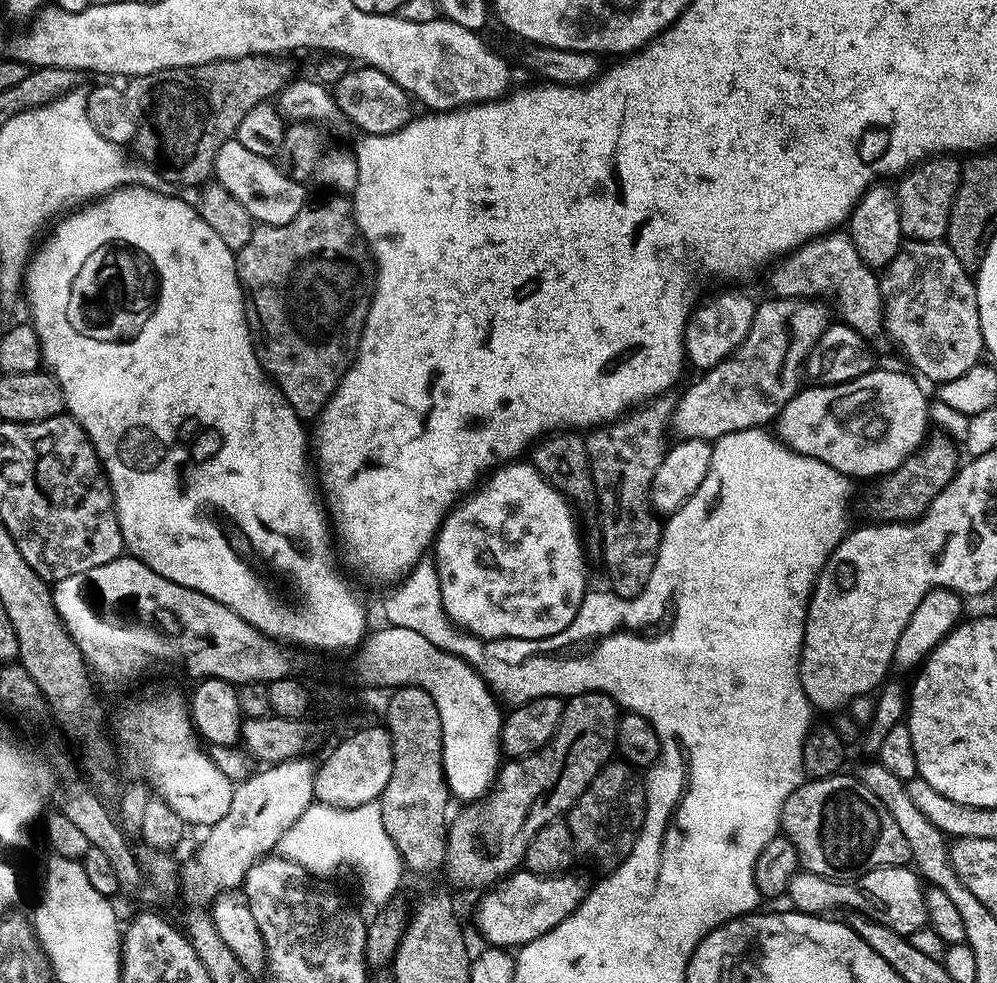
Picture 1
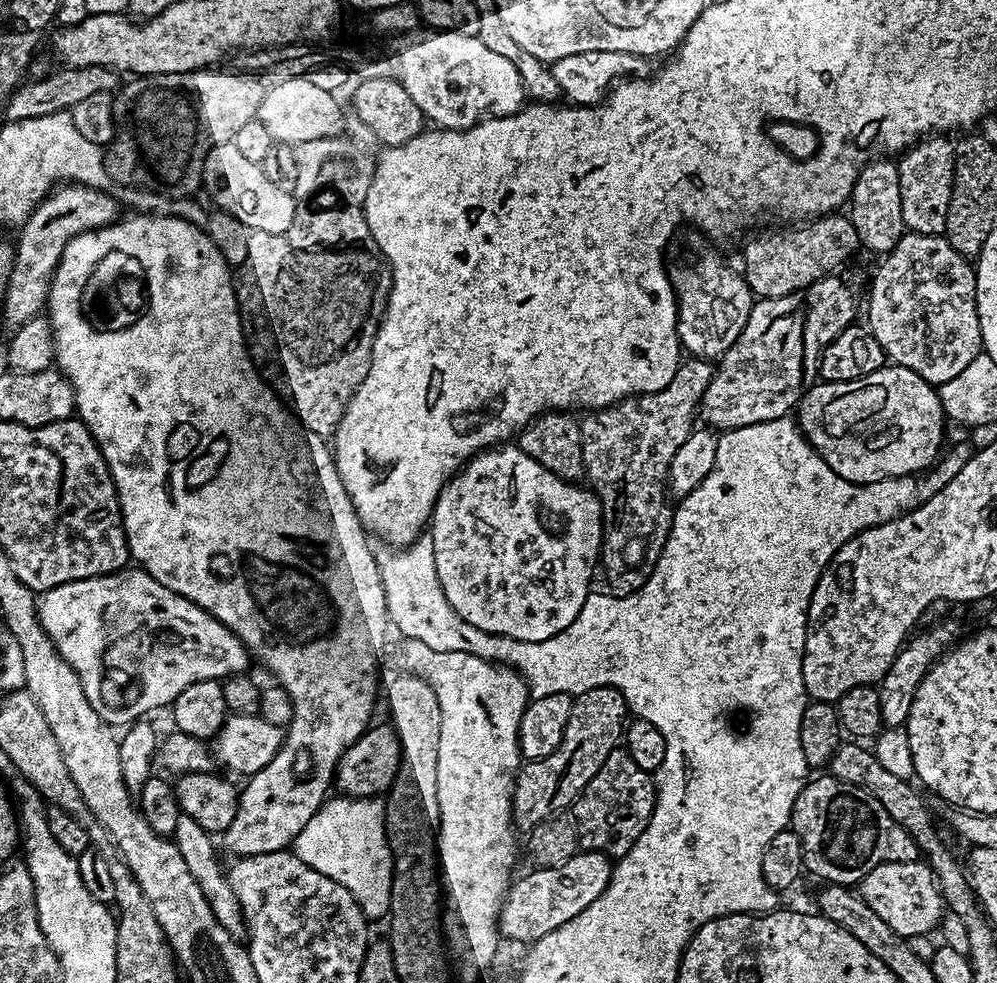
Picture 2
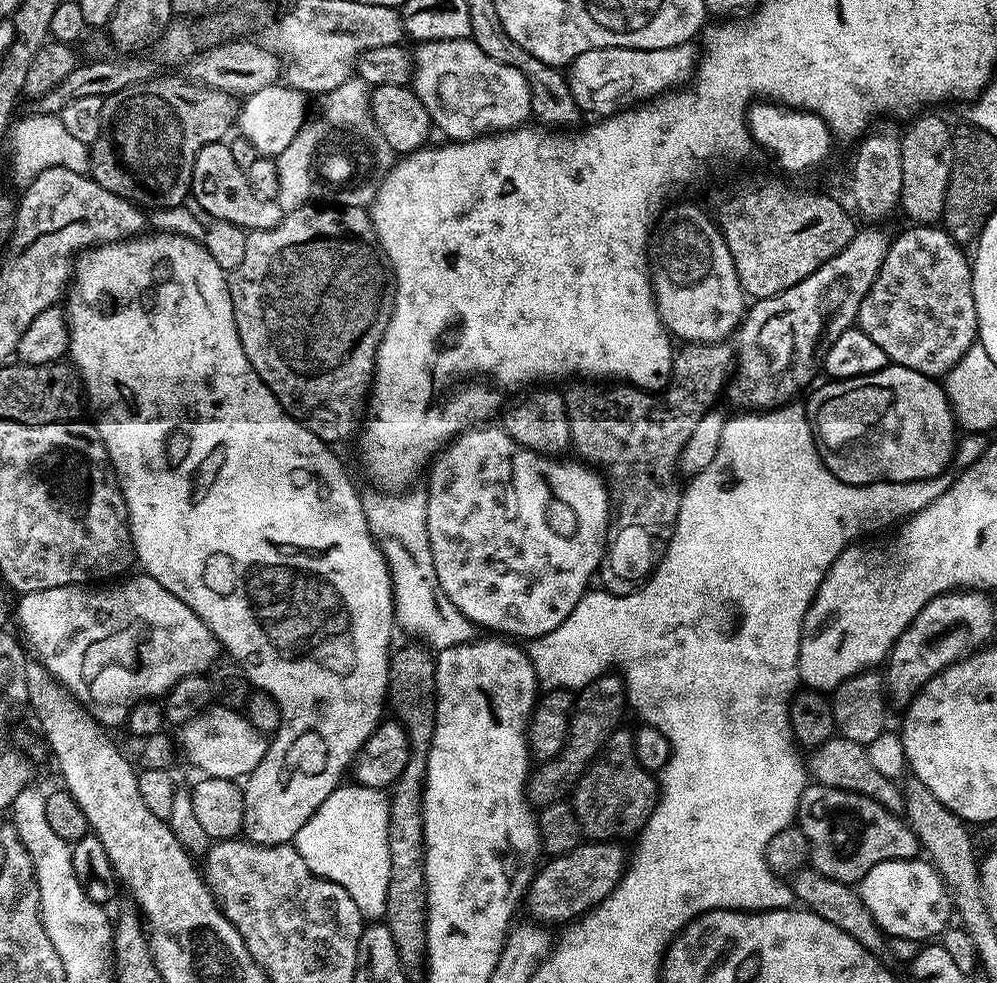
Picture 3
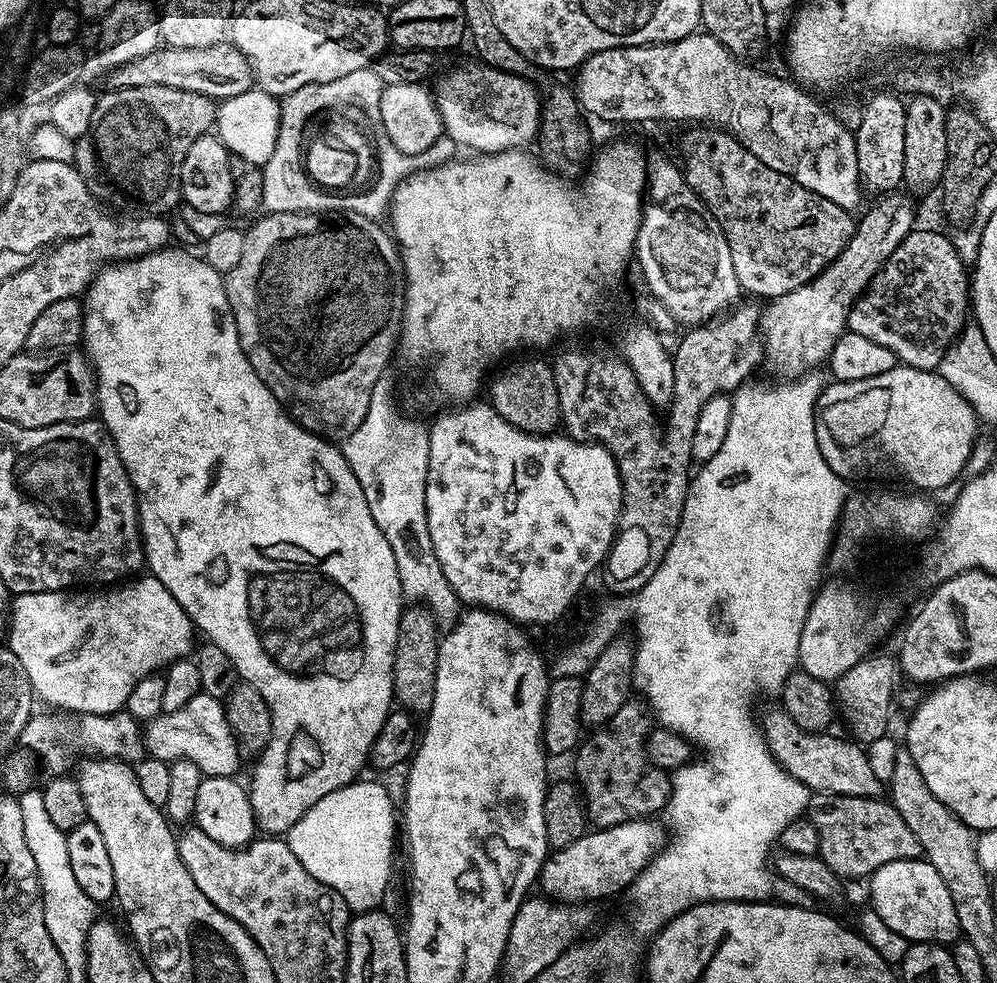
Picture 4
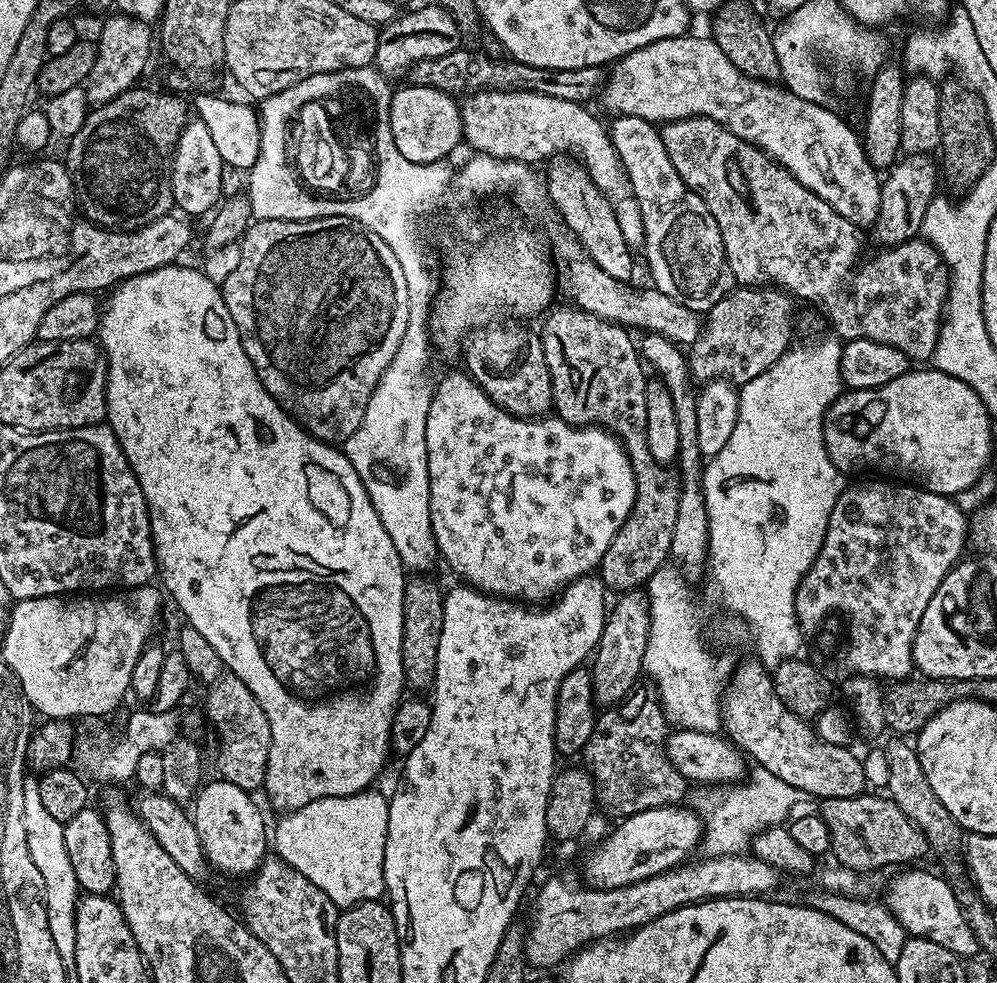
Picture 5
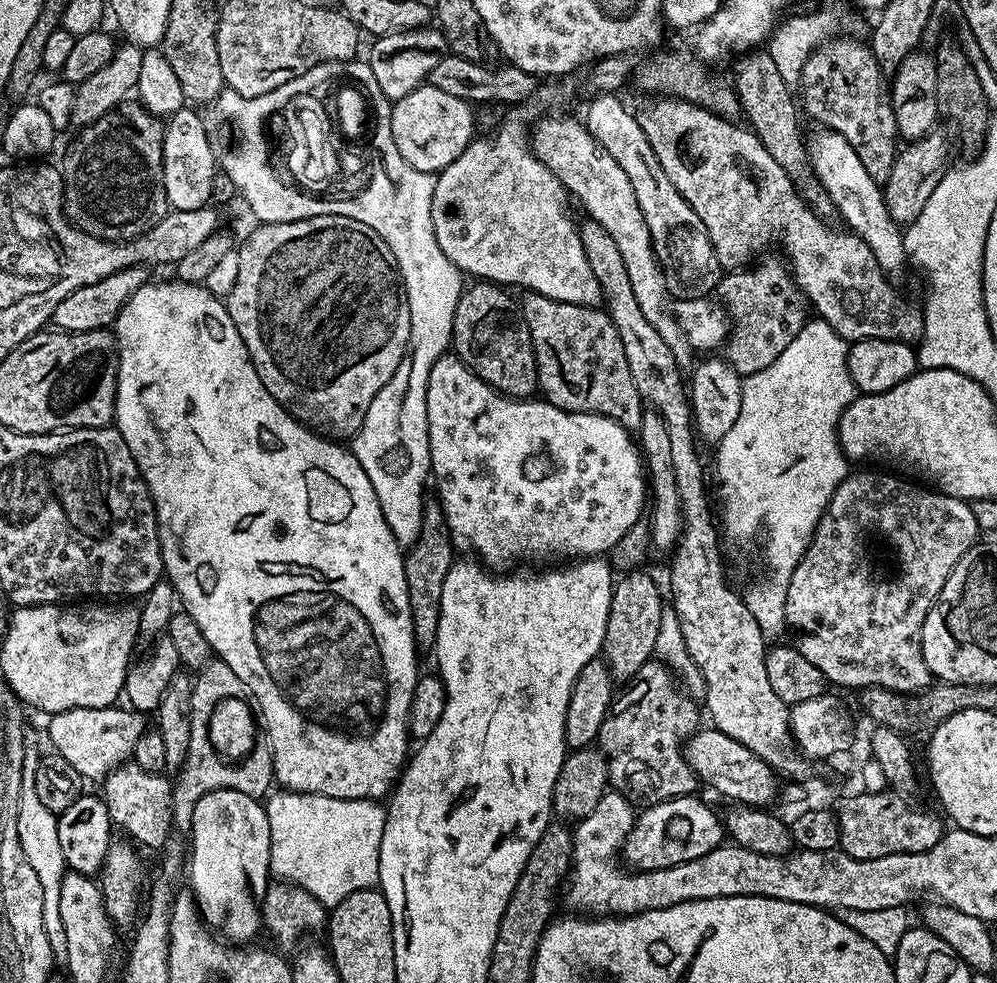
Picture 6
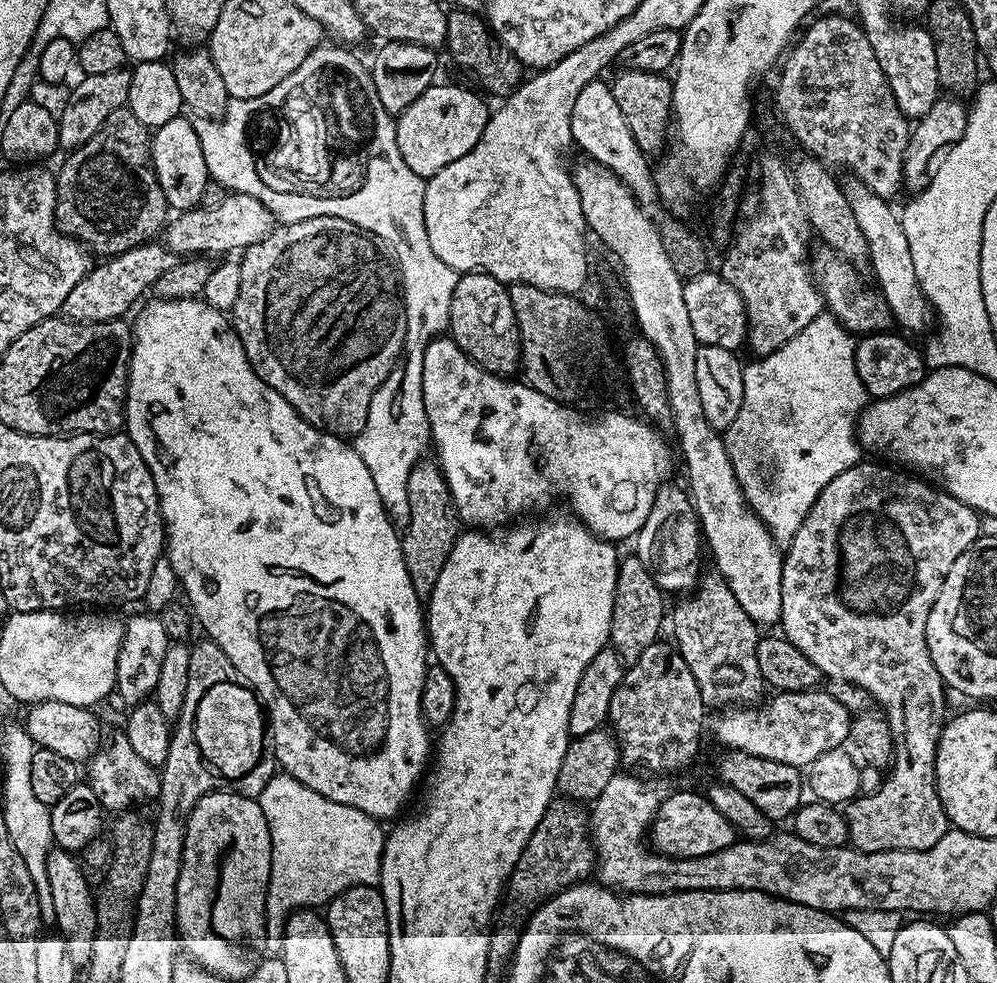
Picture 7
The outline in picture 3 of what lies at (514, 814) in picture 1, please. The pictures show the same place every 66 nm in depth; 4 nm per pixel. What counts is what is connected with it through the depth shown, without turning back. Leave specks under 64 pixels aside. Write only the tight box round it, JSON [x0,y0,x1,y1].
[528,675,626,805]

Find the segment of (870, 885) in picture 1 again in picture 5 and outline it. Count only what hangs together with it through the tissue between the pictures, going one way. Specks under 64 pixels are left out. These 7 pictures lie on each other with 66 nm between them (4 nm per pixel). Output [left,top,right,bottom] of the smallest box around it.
[886,866,980,957]

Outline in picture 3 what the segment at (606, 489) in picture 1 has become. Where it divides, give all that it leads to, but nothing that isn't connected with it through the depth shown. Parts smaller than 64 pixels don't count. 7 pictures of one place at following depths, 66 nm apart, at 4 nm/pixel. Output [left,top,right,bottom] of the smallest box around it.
[563,342,734,596]

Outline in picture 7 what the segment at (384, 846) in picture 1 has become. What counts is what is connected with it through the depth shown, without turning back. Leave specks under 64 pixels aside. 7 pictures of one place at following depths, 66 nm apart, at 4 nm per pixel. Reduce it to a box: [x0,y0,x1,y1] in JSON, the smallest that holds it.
[258,774,386,908]

